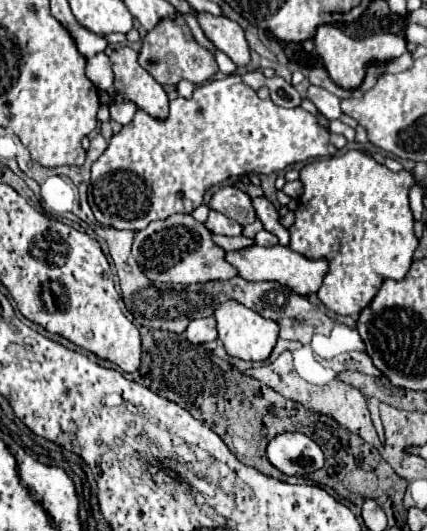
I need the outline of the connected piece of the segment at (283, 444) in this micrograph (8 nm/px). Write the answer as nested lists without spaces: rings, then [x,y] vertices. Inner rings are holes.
[[[281,433],[267,445],[267,459],[285,475],[309,475],[325,463],[321,447],[303,433]]]

